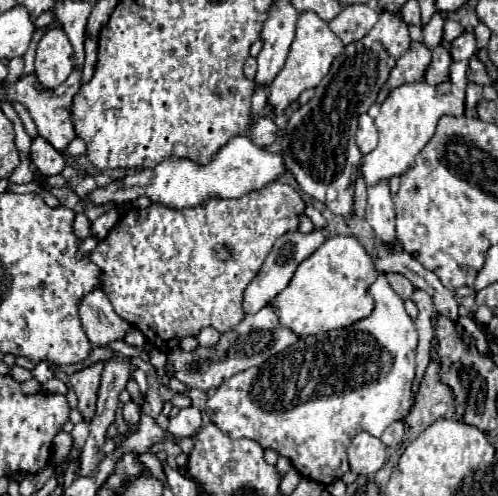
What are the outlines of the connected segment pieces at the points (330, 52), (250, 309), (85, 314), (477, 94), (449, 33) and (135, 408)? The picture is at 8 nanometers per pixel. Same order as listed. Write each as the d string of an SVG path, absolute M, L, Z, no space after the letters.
M302 12L296 24L296 38L290 46L286 64L280 70L280 74L274 78L274 82L268 86L268 102L276 108L276 112L282 112L288 104L298 100L298 96L304 90L316 88L318 82L328 74L334 58L340 56L340 52L344 52L344 44L328 28L328 22L316 16L316 12Z
M314 228L310 234L304 234L300 230L294 232L286 232L284 236L280 236L274 242L272 252L268 254L264 266L260 268L260 272L256 274L256 278L248 284L248 288L244 290L244 312L246 314L256 314L260 308L264 308L272 298L276 298L292 280L296 268L300 262L304 262L308 256L312 256L312 252L326 240L326 232L324 228Z
M94 288L80 300L78 314L82 328L94 346L106 346L112 340L122 340L130 330L130 324L114 312L108 296L100 288Z
M468 84L466 88L466 106L476 108L482 102L482 86L480 84Z
M446 20L446 24L444 24L444 40L446 42L452 42L456 36L460 36L460 34L464 34L464 26L460 24L460 22L456 22L456 20Z
M130 400L126 406L124 406L124 418L128 424L136 424L140 420L140 404Z

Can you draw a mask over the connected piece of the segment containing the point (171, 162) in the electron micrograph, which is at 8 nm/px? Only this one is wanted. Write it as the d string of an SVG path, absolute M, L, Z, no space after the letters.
M234 136L212 156L208 164L196 164L194 160L188 158L168 158L162 160L154 168L142 168L136 170L134 174L128 174L124 178L118 178L110 182L104 188L96 188L88 194L90 204L94 206L104 206L108 202L112 204L130 204L140 196L150 198L152 204L162 204L168 208L196 208L200 204L206 204L212 198L240 198L252 190L258 190L270 182L274 182L282 172L284 172L284 162L278 154L272 154L264 148L258 148L252 144L248 136Z

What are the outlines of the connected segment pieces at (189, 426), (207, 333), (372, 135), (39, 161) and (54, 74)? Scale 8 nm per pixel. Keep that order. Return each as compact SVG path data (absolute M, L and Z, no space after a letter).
M182 408L178 416L170 418L170 424L168 424L168 432L176 438L176 440L182 440L182 438L190 438L196 434L196 430L200 428L202 424L202 418L200 418L200 410L198 408Z
M204 328L200 334L198 334L198 344L200 346L206 346L206 348L214 348L220 340L220 334L214 330L214 328Z
M362 114L358 122L358 132L356 132L356 142L358 142L360 152L364 156L372 152L372 148L376 148L376 140L378 140L378 130L376 130L374 120L368 114Z
M36 138L30 148L30 160L40 170L42 176L54 176L60 174L62 168L66 166L66 160L60 152L56 152L44 138Z
M50 28L36 50L36 76L44 88L60 86L74 70L74 48L62 28Z

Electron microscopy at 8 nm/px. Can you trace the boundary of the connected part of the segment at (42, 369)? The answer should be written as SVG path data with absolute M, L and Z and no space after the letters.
M40 362L40 364L36 364L36 368L34 368L34 378L40 382L40 384L44 384L46 380L50 380L52 376L54 376L54 368L52 368L52 364L48 364L48 362Z

